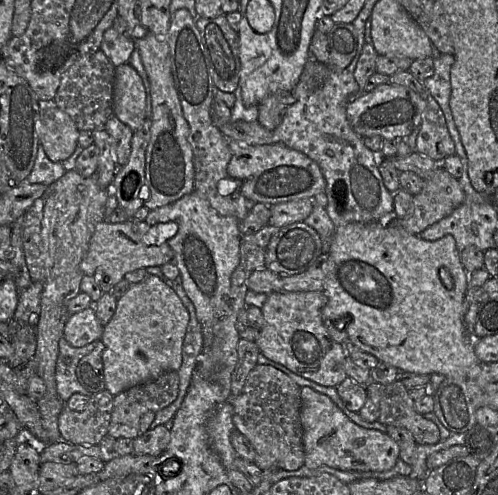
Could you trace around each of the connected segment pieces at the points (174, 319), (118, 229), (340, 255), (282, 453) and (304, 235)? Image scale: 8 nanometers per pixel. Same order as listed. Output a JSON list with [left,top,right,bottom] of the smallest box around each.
[[102,275,189,396],[80,218,174,293],[321,220,482,378],[231,364,305,470],[265,222,322,276]]

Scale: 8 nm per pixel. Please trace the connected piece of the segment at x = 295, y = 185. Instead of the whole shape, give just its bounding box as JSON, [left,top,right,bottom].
[227,140,326,206]

